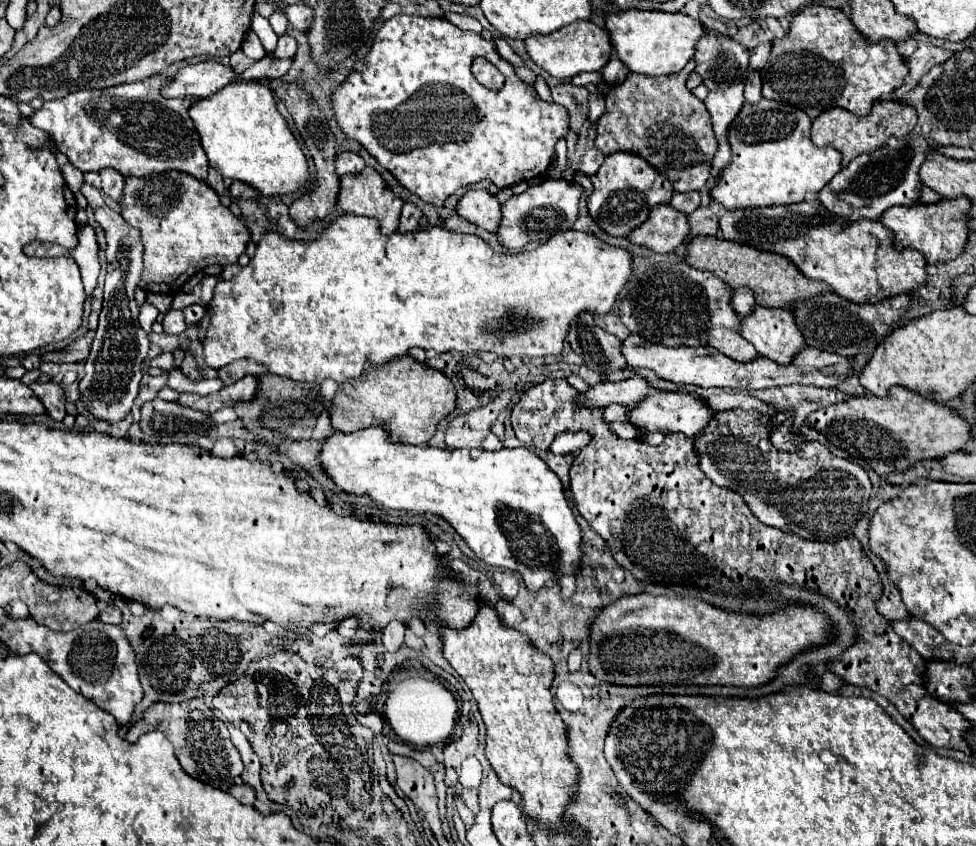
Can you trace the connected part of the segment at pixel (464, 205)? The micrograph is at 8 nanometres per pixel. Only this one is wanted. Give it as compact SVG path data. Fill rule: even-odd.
M469 190L457 204L457 214L465 220L477 224L479 228L485 228L489 232L497 232L501 224L501 204L499 200L489 194L487 190Z

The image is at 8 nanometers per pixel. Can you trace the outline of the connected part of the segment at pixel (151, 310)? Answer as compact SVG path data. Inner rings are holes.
M145 300L145 302L141 304L141 308L139 308L139 322L141 322L143 330L147 330L147 334L151 332L151 326L153 326L153 322L157 320L157 316L159 316L157 308Z

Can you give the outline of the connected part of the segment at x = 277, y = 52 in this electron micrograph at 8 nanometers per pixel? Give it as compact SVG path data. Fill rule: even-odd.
M281 36L277 42L277 48L273 52L267 52L271 58L291 58L297 50L297 42L291 36Z

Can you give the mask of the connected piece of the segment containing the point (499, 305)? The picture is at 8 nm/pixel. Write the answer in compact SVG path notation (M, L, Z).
M347 214L337 218L335 224L331 224L323 236L313 240L311 244L291 242L281 238L279 234L265 234L263 240L257 244L257 252L251 258L251 262L227 282L217 282L215 294L211 300L213 316L207 328L207 336L203 340L205 346L205 364L213 368L223 368L225 364L231 364L239 358L249 358L255 362L261 362L269 368L271 374L291 378L291 380L303 380L303 382L321 382L325 378L333 378L335 382L345 382L359 378L367 366L379 366L385 362L391 362L395 358L405 356L405 352L413 346L433 352L459 352L463 356L479 356L481 352L493 352L499 358L511 358L511 356L559 356L563 350L563 340L567 338L567 328L571 322L579 318L583 312L593 314L609 314L617 302L619 292L633 276L633 254L621 246L611 246L603 240L599 240L591 232L577 232L569 230L565 234L551 236L545 244L541 244L535 250L525 250L517 254L497 254L483 238L475 234L461 234L447 230L445 226L429 226L415 232L399 232L395 230L391 236L385 236L381 232L381 226L375 218L367 216L355 216Z

